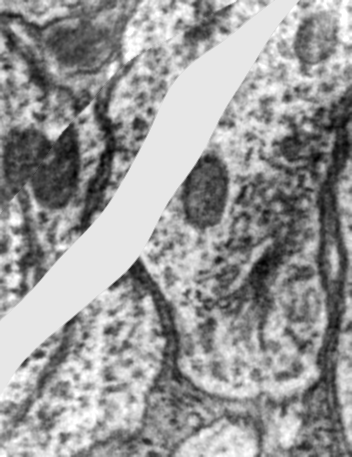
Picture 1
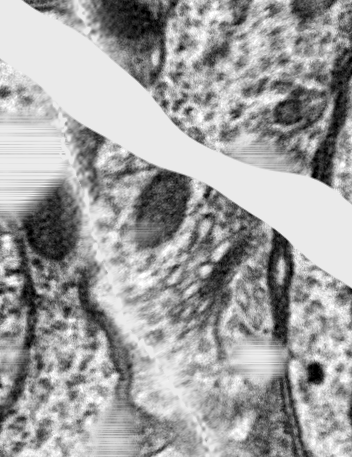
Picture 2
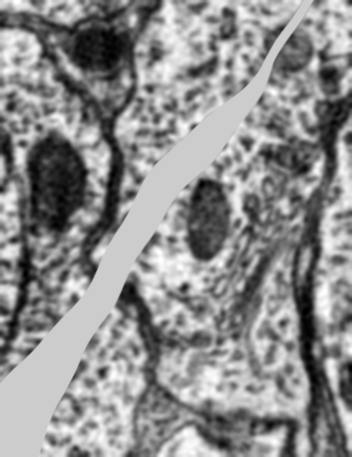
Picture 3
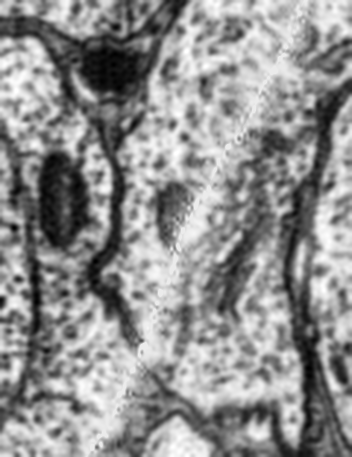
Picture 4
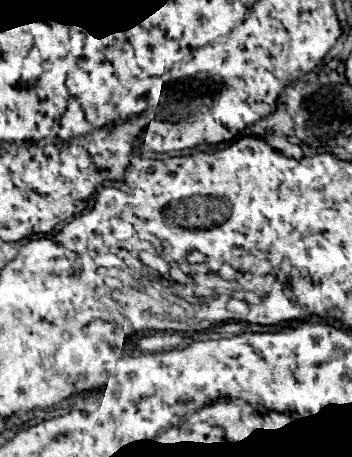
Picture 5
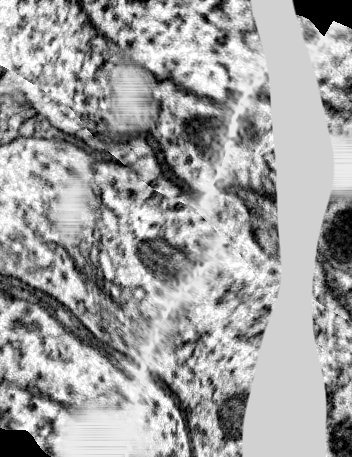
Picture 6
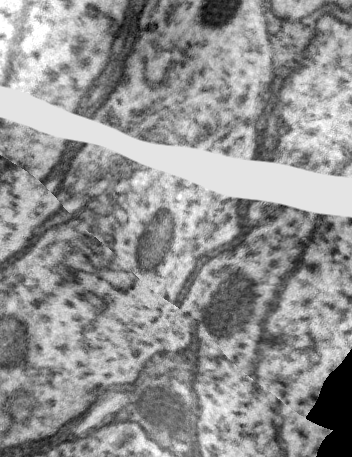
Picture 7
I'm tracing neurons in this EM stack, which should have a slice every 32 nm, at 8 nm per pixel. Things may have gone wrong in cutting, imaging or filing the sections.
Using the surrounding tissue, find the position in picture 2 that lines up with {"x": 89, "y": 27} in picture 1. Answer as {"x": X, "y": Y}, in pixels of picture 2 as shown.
{"x": 136, "y": 2}

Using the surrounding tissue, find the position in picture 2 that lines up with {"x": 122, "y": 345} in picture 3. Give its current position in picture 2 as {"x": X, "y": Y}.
{"x": 93, "y": 369}

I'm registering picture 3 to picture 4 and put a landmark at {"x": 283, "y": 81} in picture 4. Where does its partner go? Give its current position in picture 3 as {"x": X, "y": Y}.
{"x": 287, "y": 99}

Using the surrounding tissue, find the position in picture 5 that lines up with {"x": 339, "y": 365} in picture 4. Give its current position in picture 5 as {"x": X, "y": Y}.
{"x": 64, "y": 435}

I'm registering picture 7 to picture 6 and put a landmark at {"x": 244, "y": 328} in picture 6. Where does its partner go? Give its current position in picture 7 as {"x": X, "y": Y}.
{"x": 98, "y": 332}

